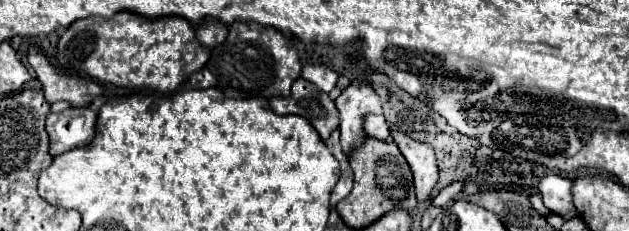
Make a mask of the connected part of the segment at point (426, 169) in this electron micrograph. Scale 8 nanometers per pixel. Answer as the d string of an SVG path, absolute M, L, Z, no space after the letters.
M390 126L390 134L410 164L410 170L414 174L414 186L416 186L418 200L420 202L428 200L432 196L434 184L438 180L438 166L436 166L434 148L430 144L412 140L410 136L396 130L394 126Z

